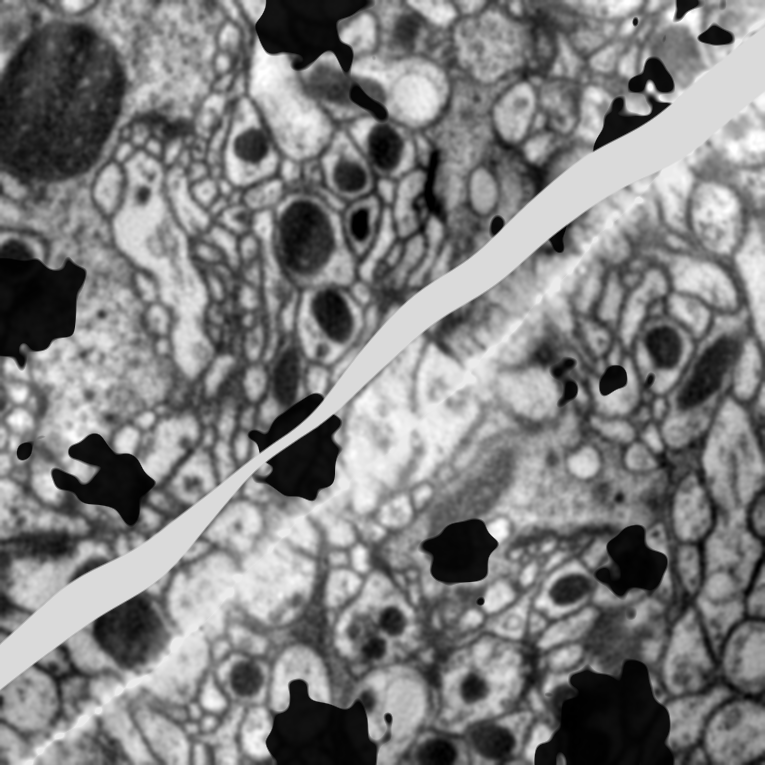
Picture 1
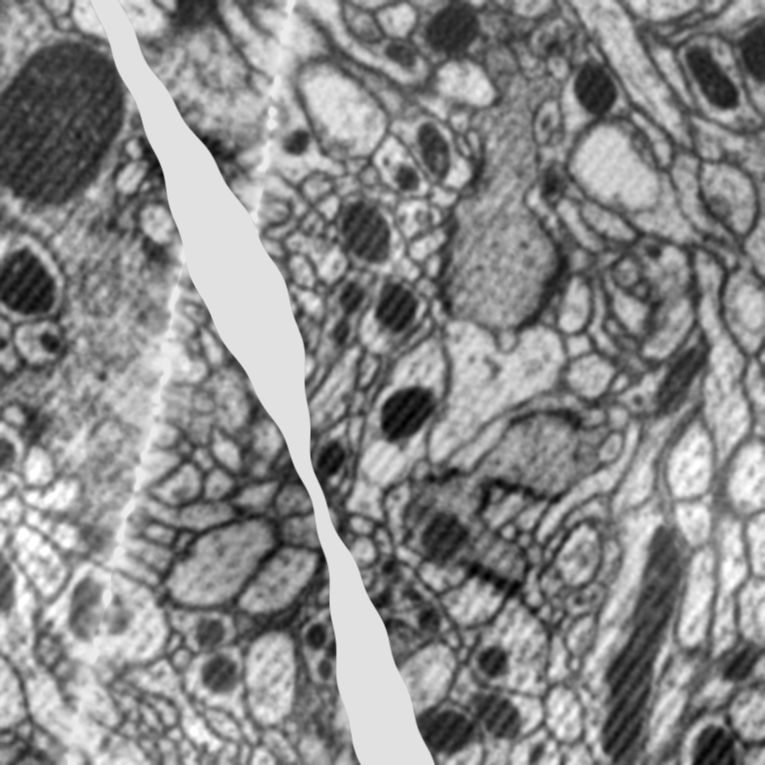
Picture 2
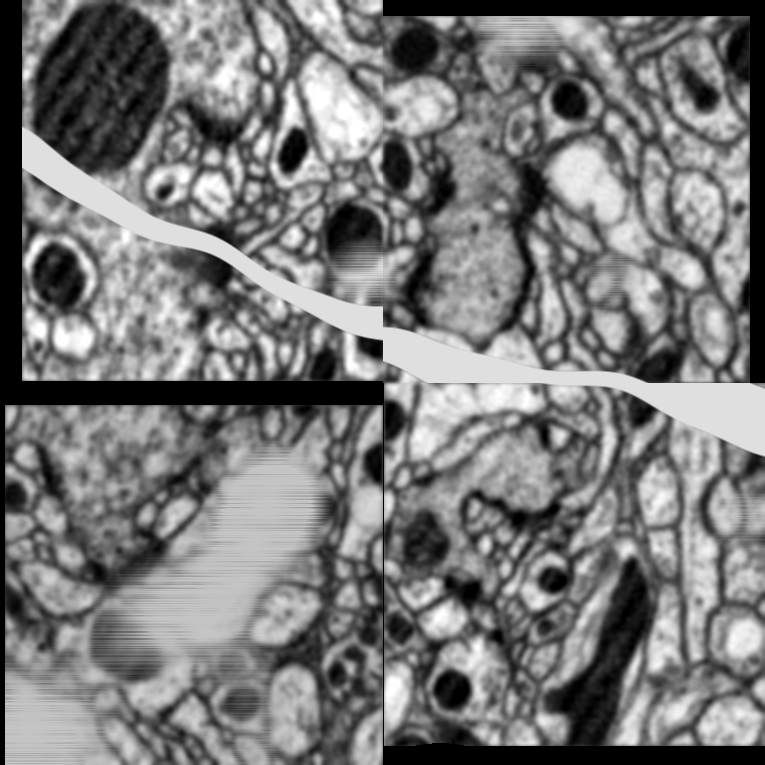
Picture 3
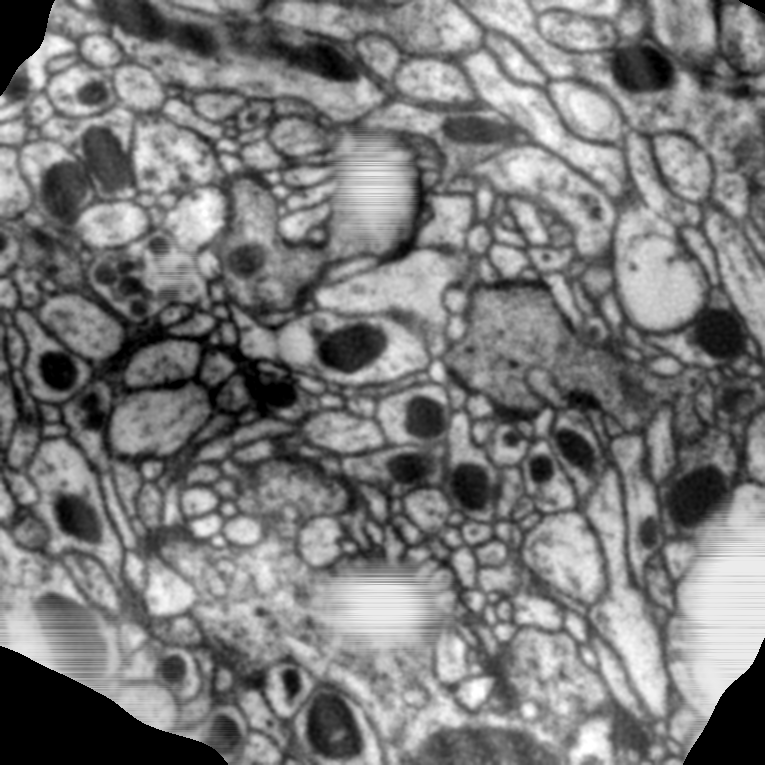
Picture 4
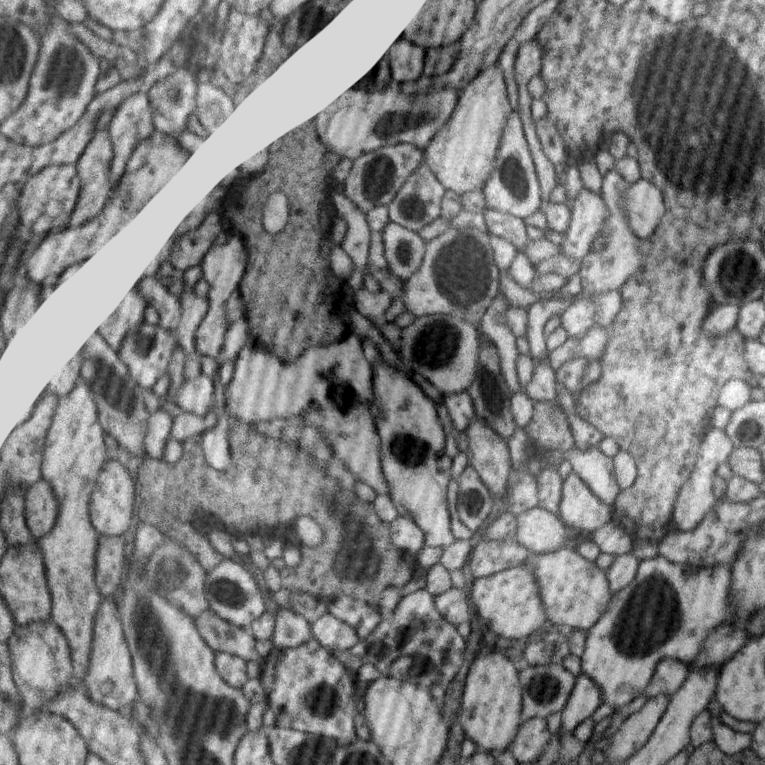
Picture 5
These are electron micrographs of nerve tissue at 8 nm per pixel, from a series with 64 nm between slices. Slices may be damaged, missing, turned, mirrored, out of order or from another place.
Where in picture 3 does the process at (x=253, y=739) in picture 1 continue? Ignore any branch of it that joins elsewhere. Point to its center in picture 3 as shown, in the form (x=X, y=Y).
(x=255, y=754)

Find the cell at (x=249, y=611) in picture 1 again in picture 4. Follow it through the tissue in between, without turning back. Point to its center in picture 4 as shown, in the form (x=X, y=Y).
(x=166, y=361)

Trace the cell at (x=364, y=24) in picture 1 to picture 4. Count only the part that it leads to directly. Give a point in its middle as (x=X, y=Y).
(x=678, y=553)

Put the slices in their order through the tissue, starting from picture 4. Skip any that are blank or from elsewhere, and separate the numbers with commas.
4, 2, 3, 5, 1

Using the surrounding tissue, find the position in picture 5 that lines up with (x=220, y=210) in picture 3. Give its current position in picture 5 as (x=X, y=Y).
(x=586, y=236)

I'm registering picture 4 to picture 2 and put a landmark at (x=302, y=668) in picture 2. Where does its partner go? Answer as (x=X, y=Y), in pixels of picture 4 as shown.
(x=101, y=301)

